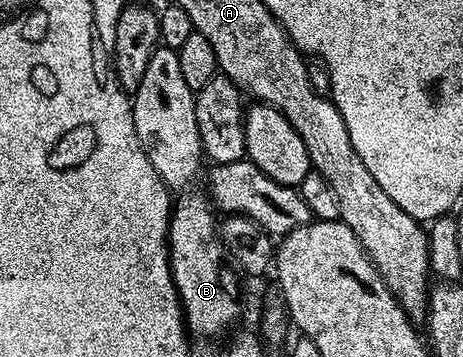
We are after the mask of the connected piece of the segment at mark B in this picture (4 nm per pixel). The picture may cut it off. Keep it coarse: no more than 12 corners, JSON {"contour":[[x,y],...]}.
{"contour":[[159,46],[132,93],[136,134],[177,194],[170,273],[193,335],[237,322],[238,280],[197,182],[195,95]]}

